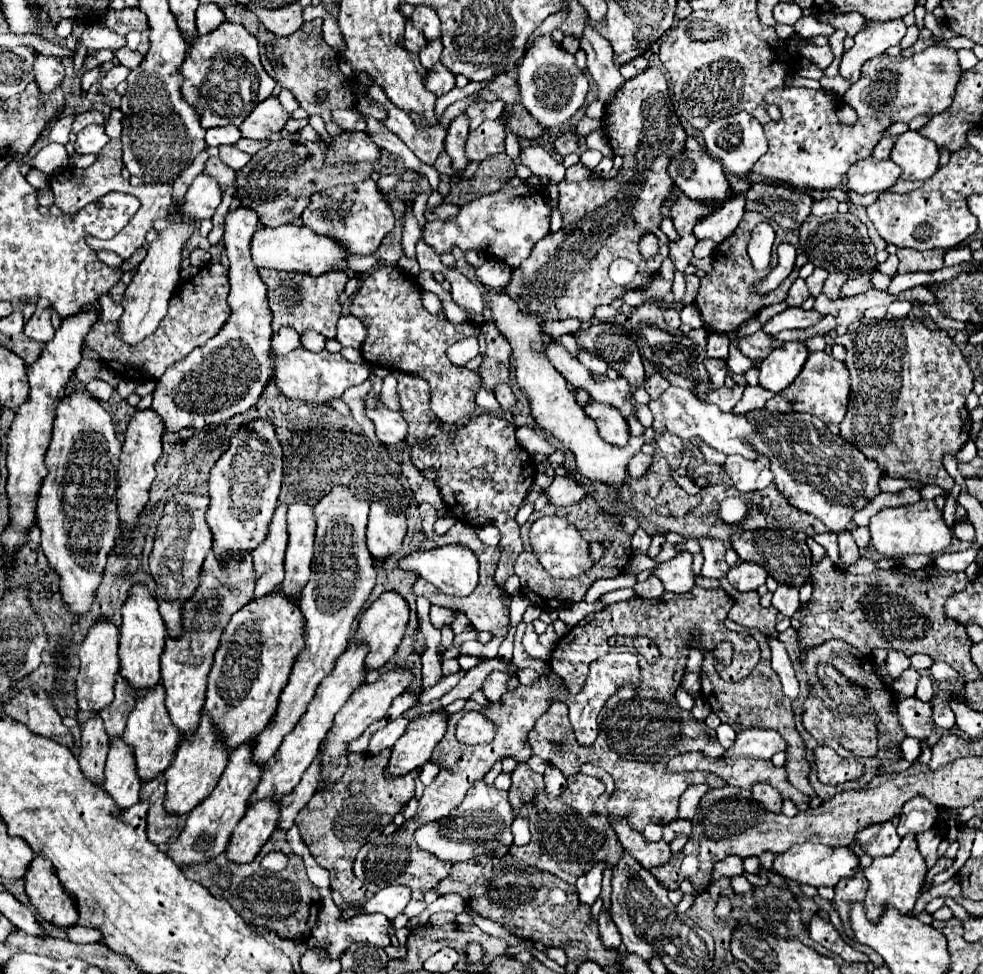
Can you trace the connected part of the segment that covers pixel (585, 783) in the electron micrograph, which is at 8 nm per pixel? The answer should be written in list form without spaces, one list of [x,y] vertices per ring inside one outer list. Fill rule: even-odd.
[[[575,774],[567,778],[567,786],[561,792],[561,800],[575,808],[581,818],[587,818],[593,810],[595,800],[605,792],[605,786],[599,778],[591,778],[585,774]]]

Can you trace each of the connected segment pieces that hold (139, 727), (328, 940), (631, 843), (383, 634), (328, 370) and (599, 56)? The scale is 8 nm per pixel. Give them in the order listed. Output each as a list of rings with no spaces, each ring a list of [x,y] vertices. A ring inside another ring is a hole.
[[[157,686],[153,694],[145,694],[145,696],[141,694],[137,704],[135,704],[135,710],[131,712],[131,716],[127,720],[127,728],[125,728],[123,736],[121,736],[125,740],[125,744],[129,744],[133,748],[137,776],[139,776],[139,780],[143,784],[155,780],[157,774],[161,774],[161,772],[165,772],[169,768],[169,764],[173,762],[177,744],[181,740],[181,734],[177,732],[177,728],[169,720],[169,714],[165,710],[163,700],[165,700],[163,686]]]
[[[322,888],[319,890],[321,898],[321,910],[317,914],[317,922],[315,926],[311,928],[311,936],[307,940],[307,946],[311,948],[323,948],[327,950],[329,958],[339,958],[347,946],[351,946],[353,942],[367,942],[367,944],[373,944],[373,946],[389,946],[391,940],[387,936],[387,926],[389,926],[389,920],[381,914],[355,914],[353,918],[349,920],[343,920],[341,918],[341,910],[333,904],[330,888]]]
[[[617,820],[617,822],[611,822],[613,830],[617,832],[623,848],[647,870],[659,866],[659,864],[665,864],[669,858],[671,858],[671,850],[669,850],[669,844],[665,840],[659,840],[659,842],[649,842],[643,838],[641,832],[633,830],[629,826],[627,820]]]
[[[385,592],[379,596],[377,602],[373,602],[359,620],[359,628],[353,632],[351,640],[353,642],[363,642],[369,648],[369,654],[365,656],[365,670],[379,670],[381,666],[385,666],[391,656],[395,654],[403,634],[405,634],[405,626],[409,622],[409,606],[407,602],[397,594],[397,592]]]
[[[299,346],[287,356],[273,354],[271,360],[273,360],[275,386],[287,398],[299,398],[307,404],[325,404],[331,398],[341,398],[341,394],[349,386],[365,382],[365,364],[351,364],[341,354],[331,354],[325,348],[321,352],[309,352],[307,348]]]
[[[587,26],[583,32],[581,48],[587,54],[587,70],[599,88],[597,100],[607,106],[609,100],[613,100],[613,96],[621,90],[621,84],[625,84],[625,78],[613,64],[613,50],[609,42],[603,40],[591,26]]]

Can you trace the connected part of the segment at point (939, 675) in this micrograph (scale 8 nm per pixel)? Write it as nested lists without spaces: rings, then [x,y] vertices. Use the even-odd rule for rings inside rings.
[[[935,662],[933,666],[931,666],[931,676],[935,678],[935,680],[955,680],[955,678],[961,678],[953,668],[949,668],[945,662]]]

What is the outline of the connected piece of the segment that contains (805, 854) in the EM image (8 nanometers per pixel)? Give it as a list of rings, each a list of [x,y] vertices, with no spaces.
[[[795,844],[789,848],[785,854],[777,856],[773,862],[773,868],[791,880],[797,880],[799,884],[809,884],[809,886],[835,886],[841,878],[849,878],[857,872],[859,868],[859,856],[853,854],[849,848],[831,848],[823,844]]]

